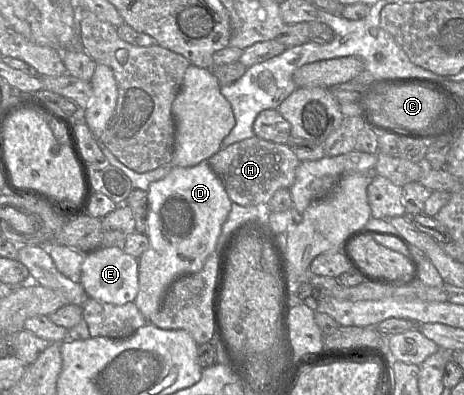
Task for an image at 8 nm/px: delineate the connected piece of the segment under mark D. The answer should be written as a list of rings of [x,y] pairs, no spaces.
[[[204,160],[191,167],[172,165],[164,178],[150,183],[148,204],[149,247],[138,259],[139,288],[134,303],[149,322],[169,286],[181,276],[199,272],[215,251],[232,201],[221,179]]]

